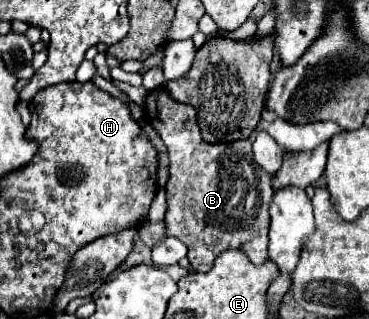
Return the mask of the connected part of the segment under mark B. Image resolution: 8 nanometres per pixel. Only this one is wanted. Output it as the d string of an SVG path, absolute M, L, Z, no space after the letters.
M164 87L148 91L144 101L144 115L164 141L170 159L170 177L166 183L168 207L164 217L166 235L180 239L188 247L190 267L200 273L210 271L216 255L226 249L242 249L256 265L264 263L268 259L268 207L272 203L274 191L272 177L268 177L268 173L264 173L264 169L260 169L260 165L256 165L252 157L250 141L238 139L230 143L206 143L196 123L196 111L192 109L192 105L172 101L170 93Z

